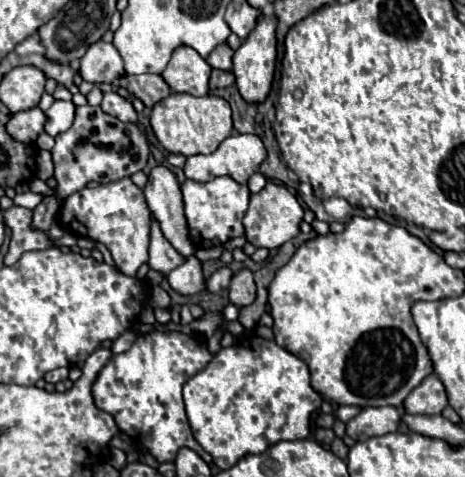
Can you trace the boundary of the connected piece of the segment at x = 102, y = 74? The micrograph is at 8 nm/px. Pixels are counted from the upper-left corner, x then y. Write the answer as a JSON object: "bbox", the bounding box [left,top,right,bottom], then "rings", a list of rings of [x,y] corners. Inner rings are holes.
{"bbox":[79,42,125,84],"rings":[[[95,42],[89,46],[87,54],[81,58],[81,68],[79,68],[83,80],[101,84],[101,82],[115,82],[125,74],[123,70],[123,60],[113,44],[107,42]]]}

